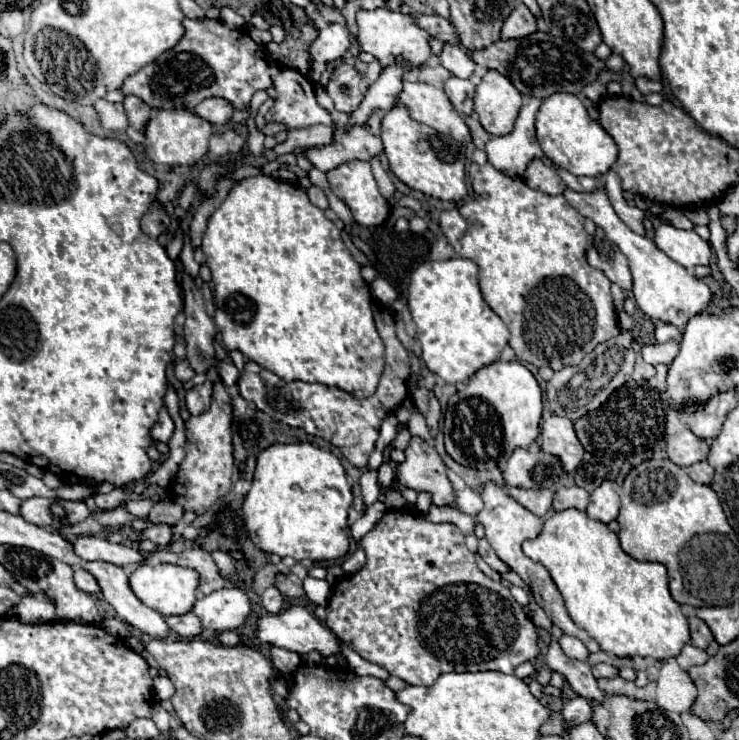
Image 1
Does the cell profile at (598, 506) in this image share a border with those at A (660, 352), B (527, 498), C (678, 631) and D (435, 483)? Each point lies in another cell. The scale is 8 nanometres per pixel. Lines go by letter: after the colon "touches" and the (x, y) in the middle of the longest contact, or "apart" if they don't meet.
A: apart
B: apart
C: touches (594, 518)
D: apart

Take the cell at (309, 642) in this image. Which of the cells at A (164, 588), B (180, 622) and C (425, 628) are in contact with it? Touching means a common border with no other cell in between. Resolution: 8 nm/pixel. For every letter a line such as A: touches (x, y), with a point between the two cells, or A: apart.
A: apart
B: apart
C: touches (335, 631)

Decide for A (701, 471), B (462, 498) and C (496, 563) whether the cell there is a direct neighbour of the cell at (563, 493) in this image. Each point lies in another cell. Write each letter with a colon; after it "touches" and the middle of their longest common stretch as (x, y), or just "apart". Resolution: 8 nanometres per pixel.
A: apart
B: apart
C: apart

